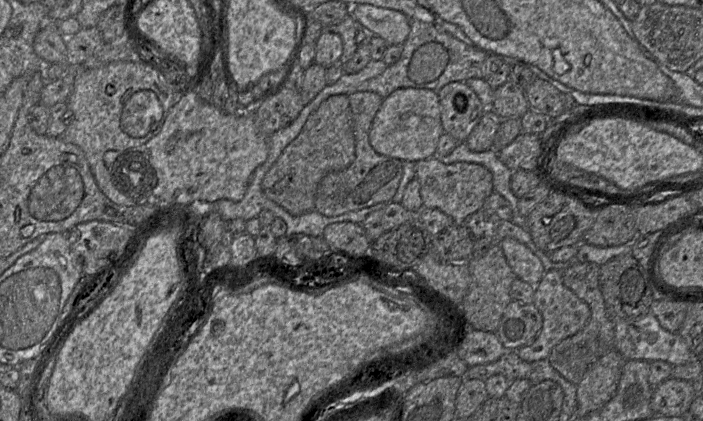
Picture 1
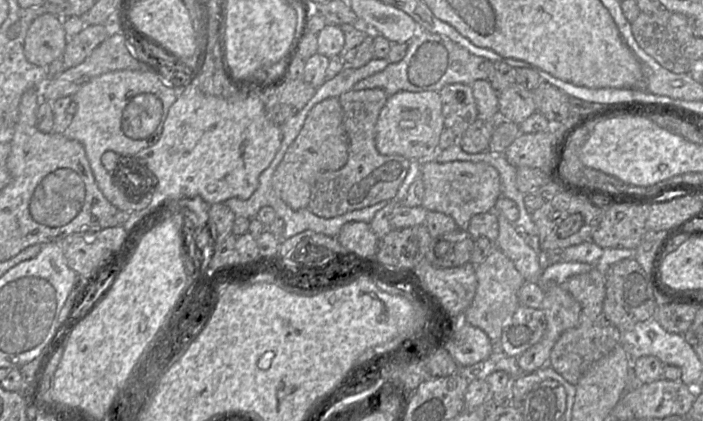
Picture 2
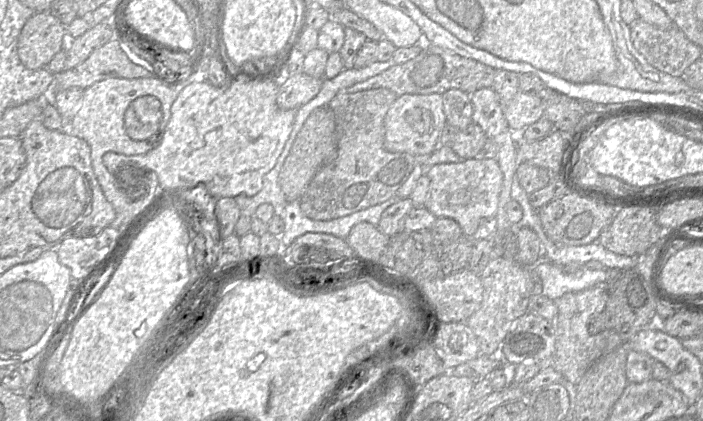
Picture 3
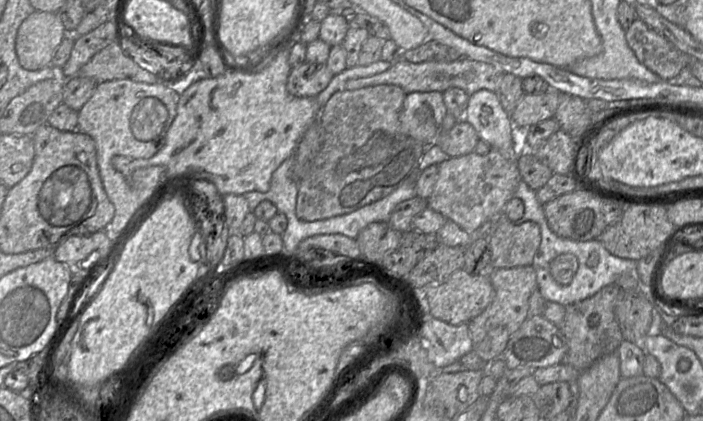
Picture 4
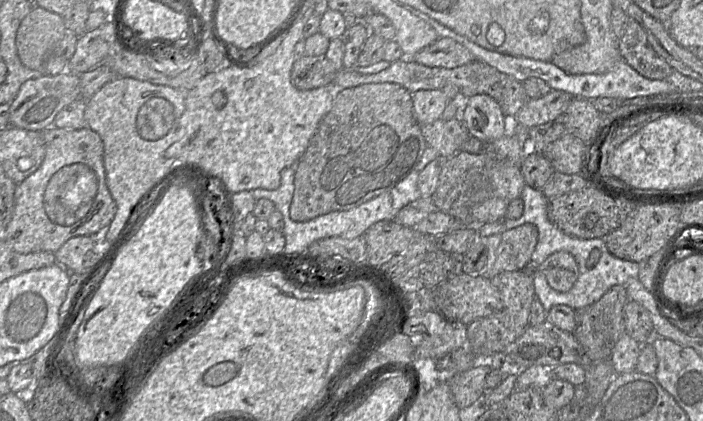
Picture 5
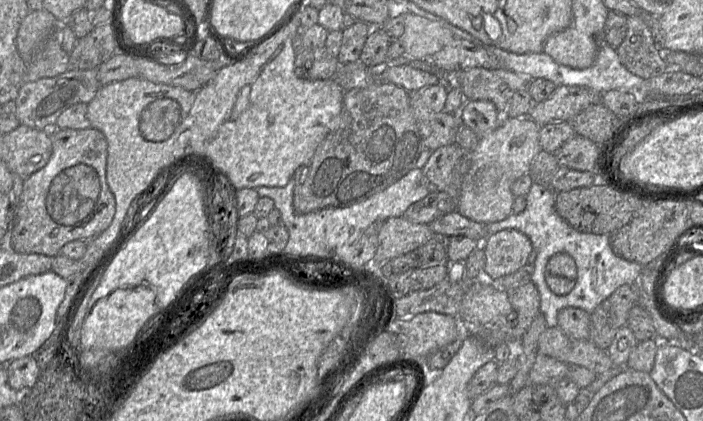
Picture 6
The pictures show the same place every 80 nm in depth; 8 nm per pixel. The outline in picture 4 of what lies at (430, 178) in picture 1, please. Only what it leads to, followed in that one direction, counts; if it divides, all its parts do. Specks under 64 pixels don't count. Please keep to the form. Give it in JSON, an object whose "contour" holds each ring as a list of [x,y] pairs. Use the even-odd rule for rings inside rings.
{"contour":[[[492,149],[488,154],[472,153],[451,157],[438,165],[437,181],[428,198],[428,207],[442,214],[465,231],[478,235],[486,222],[494,221],[503,213],[521,180],[516,160],[504,157]]]}

